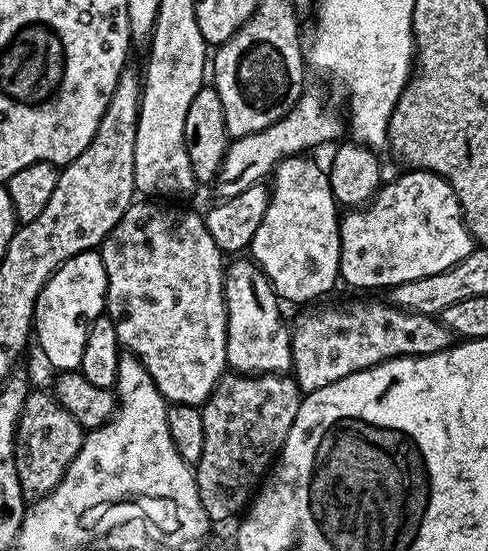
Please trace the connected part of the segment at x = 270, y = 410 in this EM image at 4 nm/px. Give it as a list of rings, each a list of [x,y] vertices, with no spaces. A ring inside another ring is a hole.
[[[228,373],[216,384],[210,398],[200,407],[206,441],[202,457],[194,464],[198,497],[202,501],[202,509],[206,509],[209,520],[228,519],[236,514],[239,516],[249,506],[262,480],[276,462],[282,445],[294,425],[294,417],[298,417],[301,398],[300,386],[288,373],[279,375]]]

